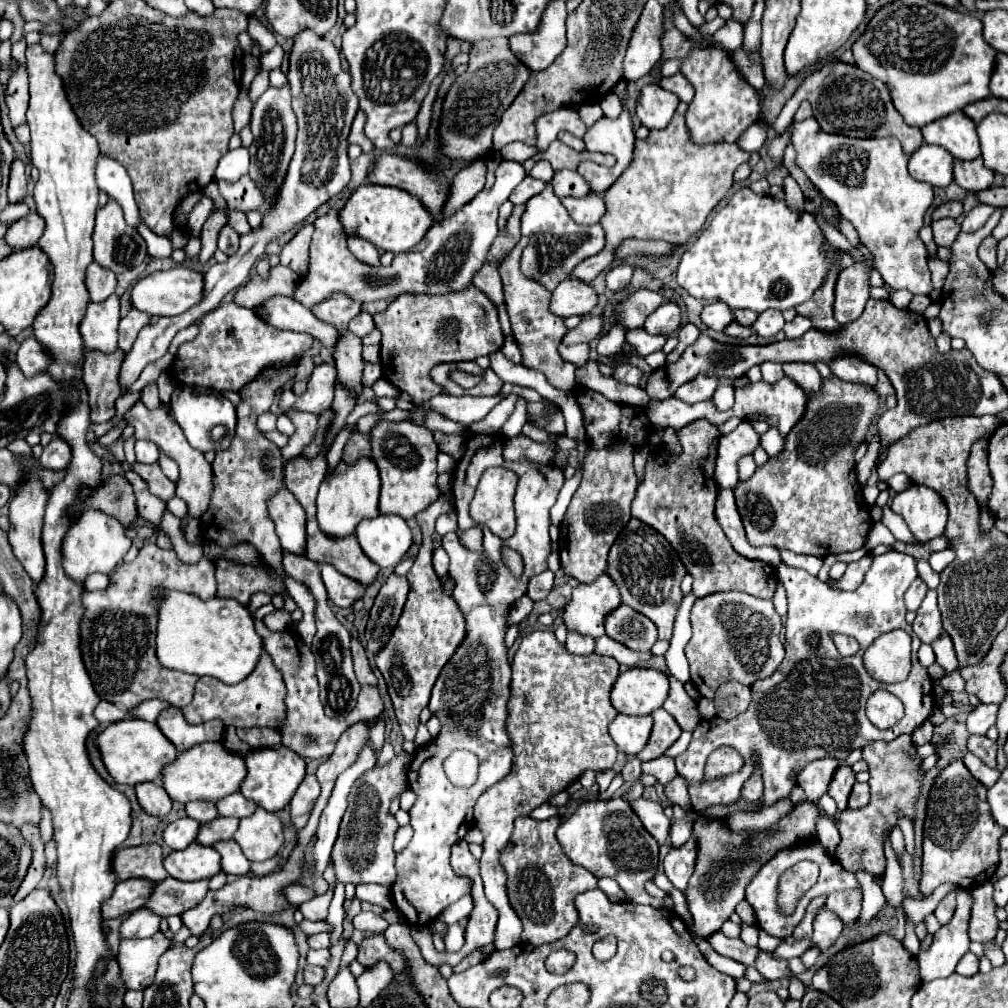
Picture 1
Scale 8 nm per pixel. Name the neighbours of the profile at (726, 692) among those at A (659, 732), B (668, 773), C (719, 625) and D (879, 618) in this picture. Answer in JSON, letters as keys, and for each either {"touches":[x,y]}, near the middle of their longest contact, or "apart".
{"A":"apart","B":"apart","C":{"touches":[727,681]},"D":{"touches":[743,711]}}

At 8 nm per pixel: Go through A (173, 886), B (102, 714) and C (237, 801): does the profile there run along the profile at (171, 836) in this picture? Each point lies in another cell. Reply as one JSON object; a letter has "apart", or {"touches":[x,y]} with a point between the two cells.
{"A":"apart","B":"apart","C":"apart"}

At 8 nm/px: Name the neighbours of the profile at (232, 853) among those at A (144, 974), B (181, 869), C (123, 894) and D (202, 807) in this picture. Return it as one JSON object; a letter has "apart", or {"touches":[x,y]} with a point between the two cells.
{"A":"apart","B":{"touches":[219,857]},"C":"apart","D":"apart"}

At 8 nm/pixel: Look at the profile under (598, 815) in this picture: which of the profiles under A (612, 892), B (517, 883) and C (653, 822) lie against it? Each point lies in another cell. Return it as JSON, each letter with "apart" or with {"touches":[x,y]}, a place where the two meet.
{"A":{"touches":[618,884]},"B":{"touches":[568,857]},"C":{"touches":[642,824]}}

